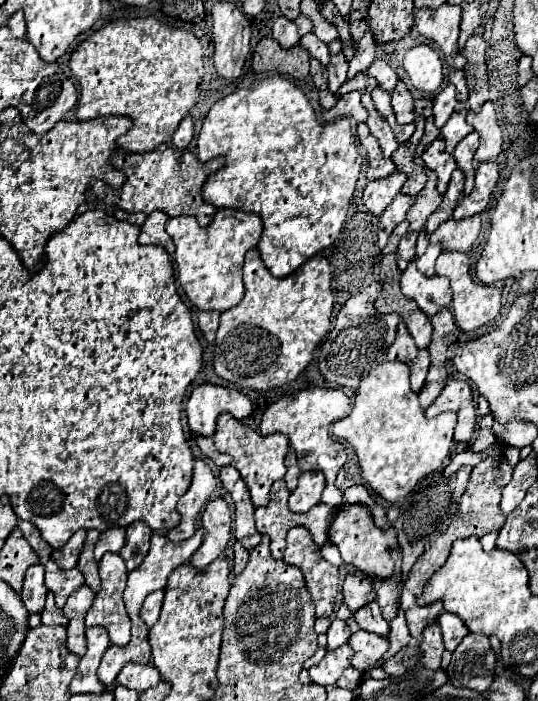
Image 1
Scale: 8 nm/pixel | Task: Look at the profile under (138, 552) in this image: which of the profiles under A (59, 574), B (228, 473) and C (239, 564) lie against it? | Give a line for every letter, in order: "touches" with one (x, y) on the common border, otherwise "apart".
A: apart
B: apart
C: apart

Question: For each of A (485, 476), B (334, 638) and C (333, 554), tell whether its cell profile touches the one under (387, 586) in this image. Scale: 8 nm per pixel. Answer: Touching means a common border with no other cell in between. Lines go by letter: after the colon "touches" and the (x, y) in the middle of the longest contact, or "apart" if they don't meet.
A: touches (399, 598)
B: apart
C: apart

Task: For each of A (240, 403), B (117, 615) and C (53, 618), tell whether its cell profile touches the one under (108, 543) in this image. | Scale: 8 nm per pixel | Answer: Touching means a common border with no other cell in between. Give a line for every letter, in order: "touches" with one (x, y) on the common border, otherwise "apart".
A: apart
B: touches (107, 552)
C: apart

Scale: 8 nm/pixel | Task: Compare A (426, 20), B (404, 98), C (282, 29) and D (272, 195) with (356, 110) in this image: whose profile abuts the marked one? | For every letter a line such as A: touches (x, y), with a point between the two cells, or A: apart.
A: apart
B: apart
C: apart
D: touches (338, 119)

